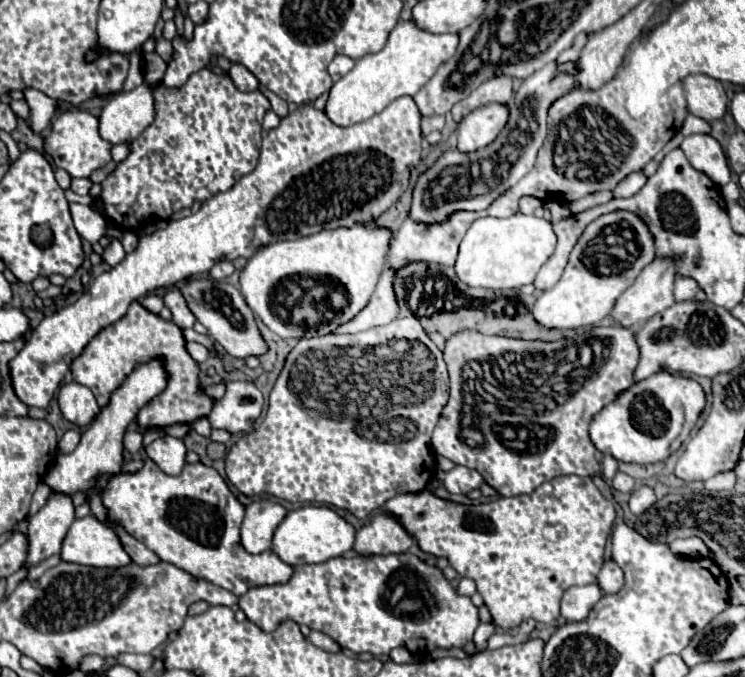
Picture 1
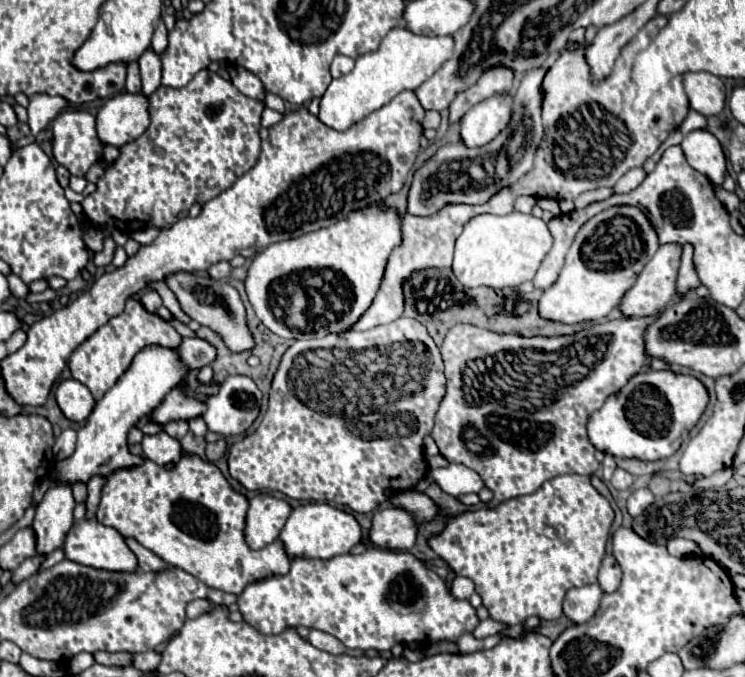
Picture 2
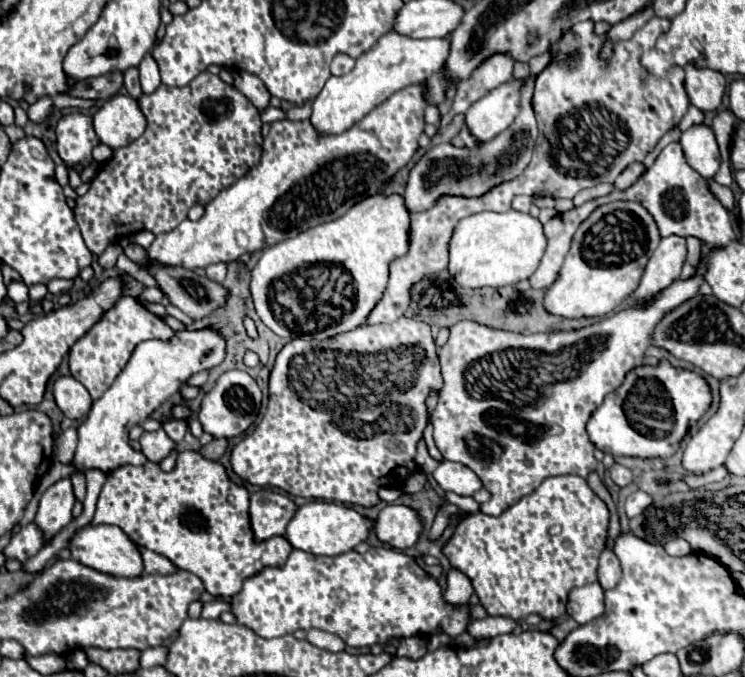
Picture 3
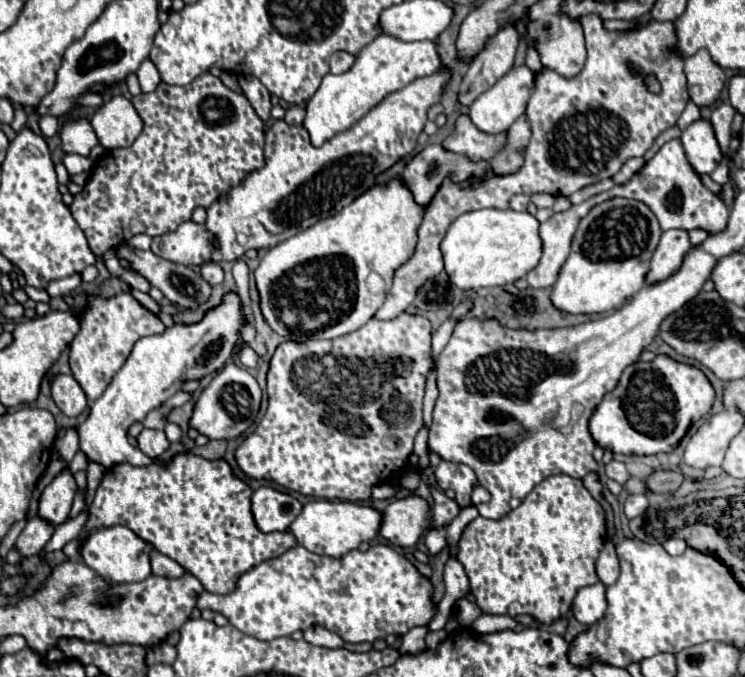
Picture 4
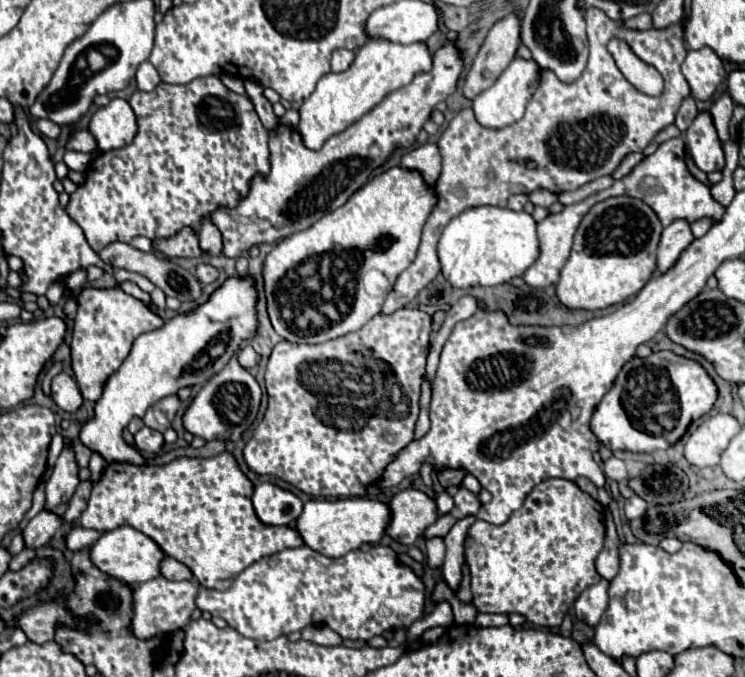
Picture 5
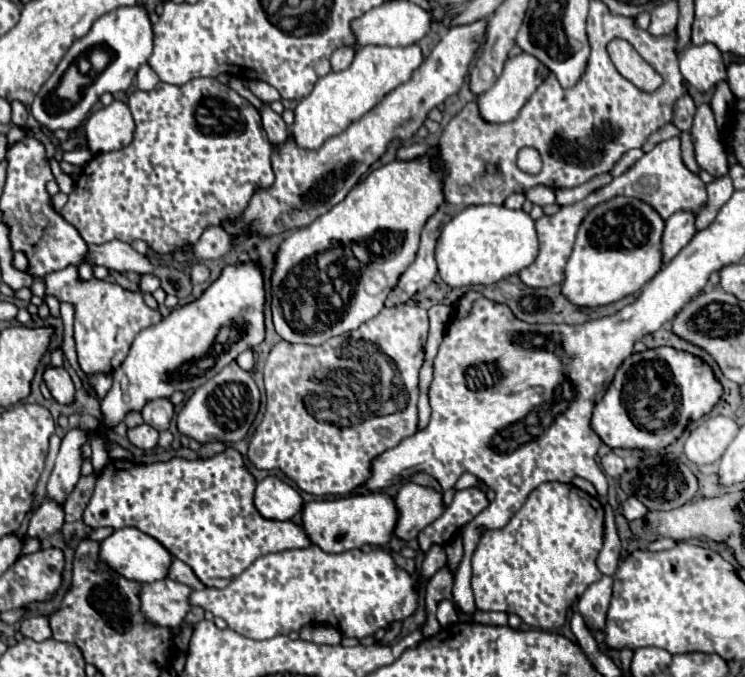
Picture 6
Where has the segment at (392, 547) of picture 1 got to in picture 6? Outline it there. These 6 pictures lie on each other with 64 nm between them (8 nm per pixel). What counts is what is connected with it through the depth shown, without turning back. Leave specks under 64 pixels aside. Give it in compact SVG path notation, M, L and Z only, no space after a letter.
M406 482L400 488L396 496L396 506L400 510L396 536L406 542L414 540L422 528L432 524L446 510L442 502L442 492L414 482Z

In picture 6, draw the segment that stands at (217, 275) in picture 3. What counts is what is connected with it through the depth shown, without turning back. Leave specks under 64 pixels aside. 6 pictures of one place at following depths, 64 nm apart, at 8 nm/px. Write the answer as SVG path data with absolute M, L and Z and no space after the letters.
M194 264L192 266L192 270L190 270L190 280L192 280L192 284L200 284L200 282L204 282L204 280L208 280L208 268L204 266L204 264Z

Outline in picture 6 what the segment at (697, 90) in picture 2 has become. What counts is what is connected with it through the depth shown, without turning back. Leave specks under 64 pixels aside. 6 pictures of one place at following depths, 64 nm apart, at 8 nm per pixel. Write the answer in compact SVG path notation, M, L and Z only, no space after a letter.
M714 44L688 46L680 54L680 72L700 92L712 90L720 80L726 80L726 64Z

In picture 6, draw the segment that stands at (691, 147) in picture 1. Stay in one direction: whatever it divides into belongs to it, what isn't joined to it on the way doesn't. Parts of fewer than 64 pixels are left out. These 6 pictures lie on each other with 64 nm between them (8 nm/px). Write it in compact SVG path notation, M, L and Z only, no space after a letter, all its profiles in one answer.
M710 104L698 106L690 134L692 134L698 166L708 174L712 174L714 178L728 176L728 156L726 156L726 148L722 146L720 130L714 122Z

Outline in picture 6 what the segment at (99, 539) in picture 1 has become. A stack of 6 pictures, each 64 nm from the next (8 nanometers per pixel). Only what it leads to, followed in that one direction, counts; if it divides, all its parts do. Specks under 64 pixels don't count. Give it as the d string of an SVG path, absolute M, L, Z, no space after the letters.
M122 528L122 530L116 530L112 536L108 536L106 540L102 540L100 558L118 574L122 574L130 580L142 582L142 584L164 580L168 576L168 568L174 560L174 556L156 538L140 532L138 528Z

